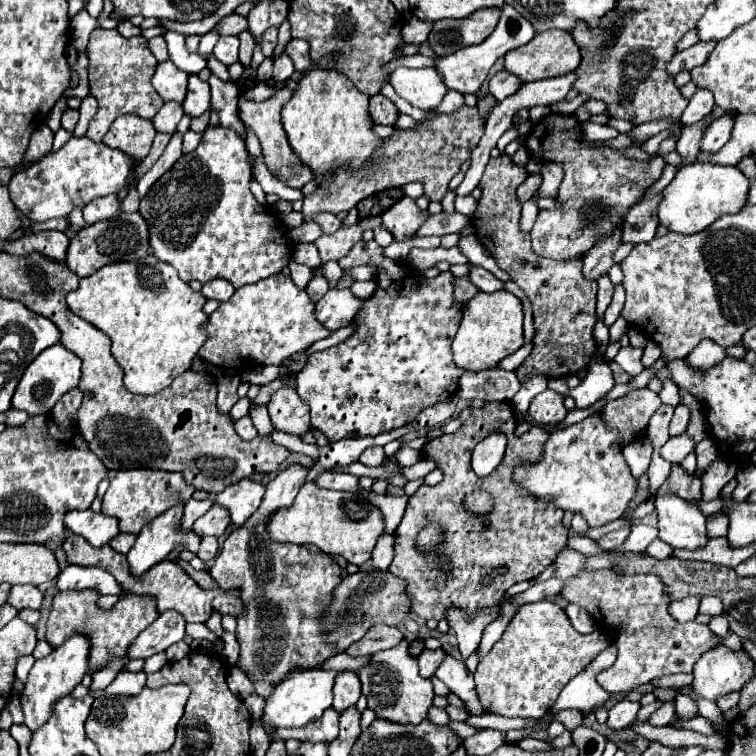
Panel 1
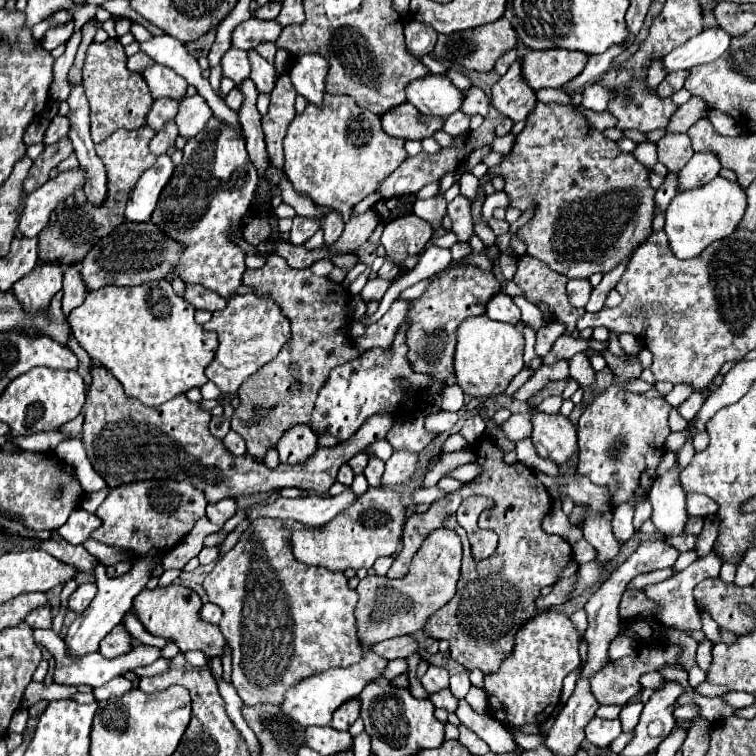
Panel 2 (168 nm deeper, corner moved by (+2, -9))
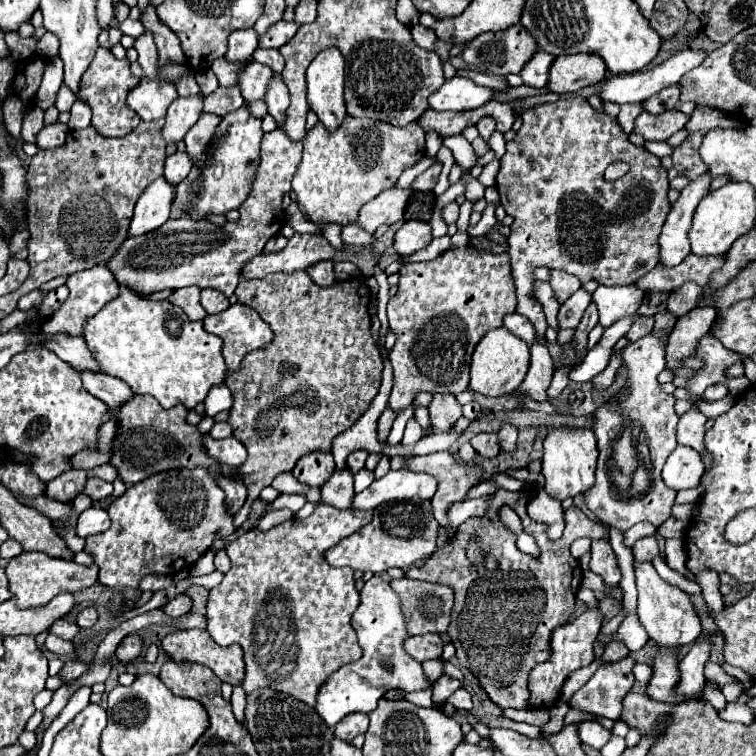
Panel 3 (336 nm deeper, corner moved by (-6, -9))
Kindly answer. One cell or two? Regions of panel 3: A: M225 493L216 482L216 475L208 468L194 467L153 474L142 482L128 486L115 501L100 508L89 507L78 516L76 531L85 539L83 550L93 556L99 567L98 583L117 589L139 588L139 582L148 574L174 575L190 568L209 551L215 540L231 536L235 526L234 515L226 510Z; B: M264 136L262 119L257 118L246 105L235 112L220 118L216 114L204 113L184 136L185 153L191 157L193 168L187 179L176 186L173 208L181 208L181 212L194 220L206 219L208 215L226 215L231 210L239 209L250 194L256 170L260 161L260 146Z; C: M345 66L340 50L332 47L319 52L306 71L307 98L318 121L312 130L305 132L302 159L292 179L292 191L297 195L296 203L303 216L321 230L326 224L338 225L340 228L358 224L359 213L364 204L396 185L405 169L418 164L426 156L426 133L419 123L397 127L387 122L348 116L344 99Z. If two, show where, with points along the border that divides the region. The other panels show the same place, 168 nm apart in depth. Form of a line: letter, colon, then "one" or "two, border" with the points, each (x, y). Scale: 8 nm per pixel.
A: two, border (105, 506), (110, 518), (109, 526), (103, 531), (87, 535), (84, 538)
B: two, border (222, 118), (215, 128), (207, 149), (208, 163), (202, 168), (194, 166)
C: two, border (347, 114), (343, 121), (333, 130), (328, 129), (318, 121)

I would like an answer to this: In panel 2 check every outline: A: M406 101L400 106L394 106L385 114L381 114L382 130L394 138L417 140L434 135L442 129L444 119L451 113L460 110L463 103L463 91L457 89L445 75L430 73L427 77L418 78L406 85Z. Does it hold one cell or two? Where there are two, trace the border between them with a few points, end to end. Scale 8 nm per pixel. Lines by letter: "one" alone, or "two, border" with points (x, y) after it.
A: two, border (405, 101), (423, 115), (444, 118)

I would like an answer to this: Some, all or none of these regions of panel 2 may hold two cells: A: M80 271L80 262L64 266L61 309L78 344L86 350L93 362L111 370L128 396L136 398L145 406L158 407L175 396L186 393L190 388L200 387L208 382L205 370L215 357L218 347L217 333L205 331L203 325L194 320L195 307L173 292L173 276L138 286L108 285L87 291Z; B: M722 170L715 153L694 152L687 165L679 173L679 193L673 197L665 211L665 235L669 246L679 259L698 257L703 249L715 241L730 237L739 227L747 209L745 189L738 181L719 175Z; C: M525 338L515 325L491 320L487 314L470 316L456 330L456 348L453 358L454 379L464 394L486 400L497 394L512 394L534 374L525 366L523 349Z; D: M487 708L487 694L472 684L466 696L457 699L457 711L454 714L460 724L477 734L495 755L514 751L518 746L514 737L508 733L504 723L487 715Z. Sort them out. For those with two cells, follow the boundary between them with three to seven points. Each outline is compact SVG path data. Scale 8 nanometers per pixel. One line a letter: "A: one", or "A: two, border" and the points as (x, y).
A: two, border (87, 291), (84, 300), (68, 314), (68, 318)
B: two, border (718, 175), (715, 175), (705, 184), (679, 191)
C: two, border (525, 366), (509, 382), (504, 392)
D: two, border (464, 698), (478, 713), (486, 715)

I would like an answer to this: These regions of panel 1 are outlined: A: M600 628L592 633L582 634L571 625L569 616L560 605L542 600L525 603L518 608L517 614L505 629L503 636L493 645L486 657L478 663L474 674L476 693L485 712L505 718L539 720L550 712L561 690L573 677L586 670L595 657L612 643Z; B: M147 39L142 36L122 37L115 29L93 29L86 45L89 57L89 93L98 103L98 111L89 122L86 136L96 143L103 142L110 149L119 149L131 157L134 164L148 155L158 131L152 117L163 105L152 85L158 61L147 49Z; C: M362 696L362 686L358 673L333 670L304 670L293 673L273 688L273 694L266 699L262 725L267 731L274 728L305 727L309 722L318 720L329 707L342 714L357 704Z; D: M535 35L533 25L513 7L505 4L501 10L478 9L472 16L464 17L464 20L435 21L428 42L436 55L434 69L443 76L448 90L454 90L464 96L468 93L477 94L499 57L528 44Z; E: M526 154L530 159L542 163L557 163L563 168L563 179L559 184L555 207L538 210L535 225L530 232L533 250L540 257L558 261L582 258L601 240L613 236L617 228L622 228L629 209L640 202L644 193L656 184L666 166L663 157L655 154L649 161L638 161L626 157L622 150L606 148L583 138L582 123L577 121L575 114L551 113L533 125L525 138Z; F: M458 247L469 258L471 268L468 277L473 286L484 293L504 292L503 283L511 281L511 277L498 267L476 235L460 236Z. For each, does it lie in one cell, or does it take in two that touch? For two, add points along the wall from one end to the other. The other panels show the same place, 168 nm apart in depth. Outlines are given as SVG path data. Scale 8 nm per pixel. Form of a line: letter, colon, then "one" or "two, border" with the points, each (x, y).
A: one
B: two, border (151, 120), (132, 113), (121, 114), (110, 125), (103, 135), (102, 141)
C: two, border (338, 672), (332, 687), (332, 705)
D: two, border (500, 10), (498, 23), (483, 40), (477, 44), (459, 48), (455, 52), (436, 58)
E: one
F: two, border (471, 266), (473, 264), (480, 265), (492, 272), (503, 282)

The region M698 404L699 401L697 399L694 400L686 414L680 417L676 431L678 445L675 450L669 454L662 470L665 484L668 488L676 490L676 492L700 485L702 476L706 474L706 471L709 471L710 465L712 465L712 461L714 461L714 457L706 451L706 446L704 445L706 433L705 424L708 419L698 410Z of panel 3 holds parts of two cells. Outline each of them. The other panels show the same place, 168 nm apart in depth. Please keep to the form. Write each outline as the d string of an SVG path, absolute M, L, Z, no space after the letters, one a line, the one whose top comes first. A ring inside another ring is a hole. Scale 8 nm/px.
M696 399L689 406L686 414L680 417L678 422L676 438L678 445L687 445L690 448L695 449L702 456L706 471L709 471L714 457L708 451L704 445L704 437L706 433L705 424L708 419L704 414L698 410L699 401Z
M677 445L662 470L665 484L676 492L697 487L704 474L706 468L702 456L687 445Z

